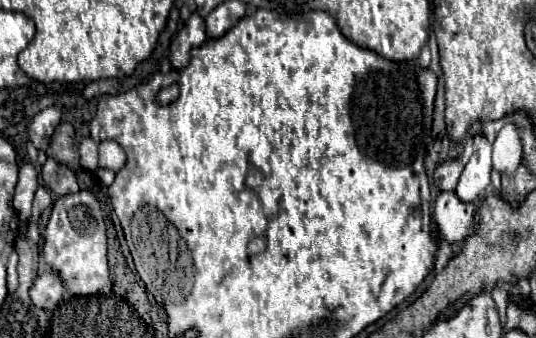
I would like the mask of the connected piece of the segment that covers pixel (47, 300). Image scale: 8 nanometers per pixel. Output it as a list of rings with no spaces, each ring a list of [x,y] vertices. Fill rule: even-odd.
[[[45,272],[45,274],[37,276],[31,286],[31,302],[37,308],[51,312],[57,306],[57,302],[61,300],[63,292],[65,292],[65,288],[63,288],[61,278],[55,272]]]

